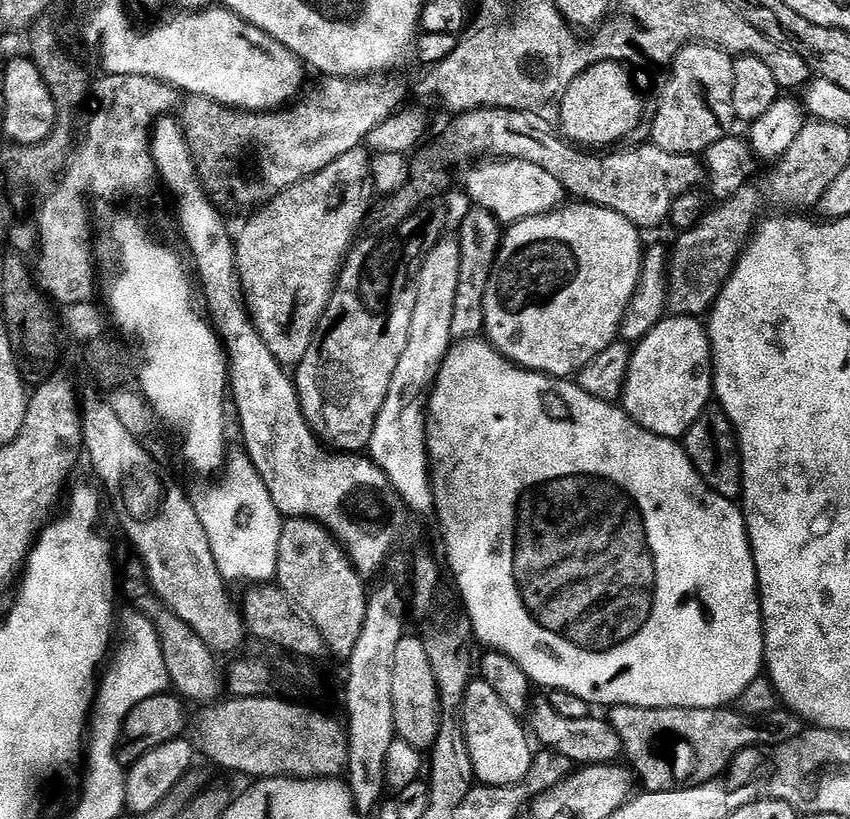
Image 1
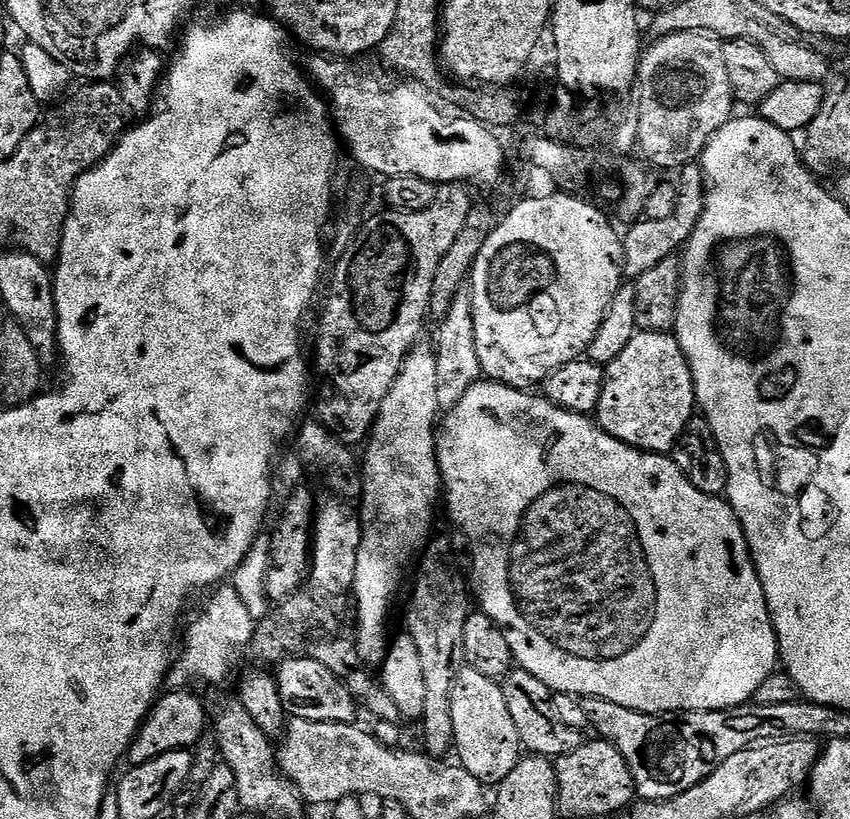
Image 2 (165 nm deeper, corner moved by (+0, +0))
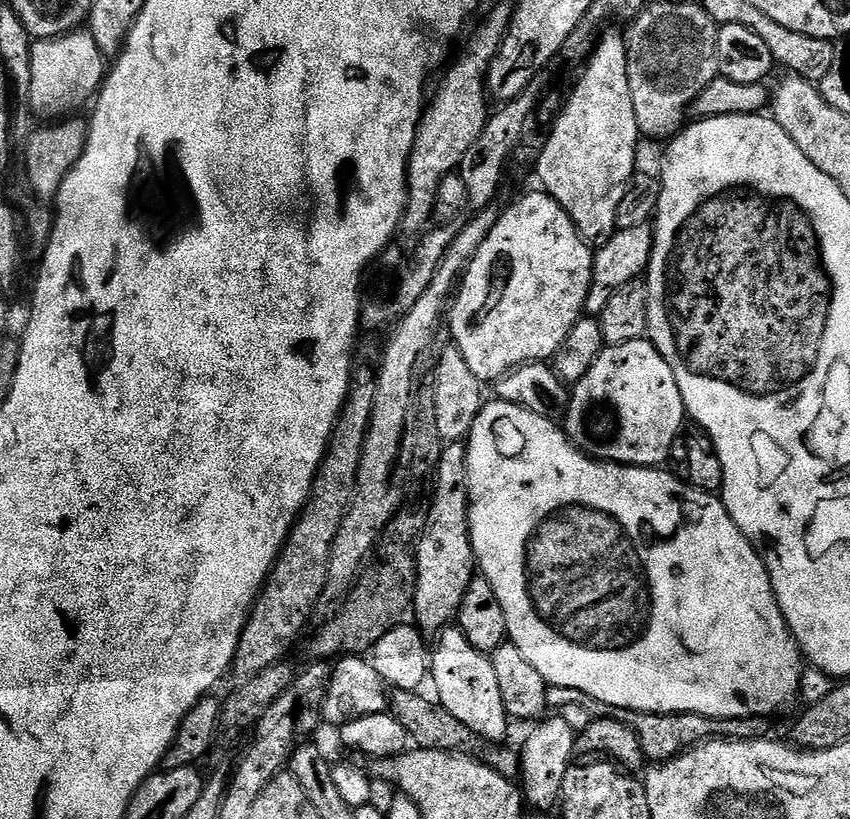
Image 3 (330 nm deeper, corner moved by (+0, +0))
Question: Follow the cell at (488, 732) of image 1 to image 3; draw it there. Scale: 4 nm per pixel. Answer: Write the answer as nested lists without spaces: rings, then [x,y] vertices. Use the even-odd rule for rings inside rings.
[[[456,626],[445,628],[436,642],[430,652],[430,680],[436,683],[435,699],[450,710],[458,722],[470,726],[474,734],[493,742],[503,741],[510,717],[504,709],[502,689],[498,687],[491,659],[485,653],[474,650],[474,646],[466,642],[466,634],[462,634]]]

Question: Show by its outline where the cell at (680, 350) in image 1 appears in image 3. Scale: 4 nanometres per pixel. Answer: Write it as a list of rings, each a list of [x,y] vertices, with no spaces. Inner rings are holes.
[[[647,338],[605,347],[594,366],[590,366],[590,370],[586,370],[584,377],[571,389],[568,407],[562,413],[564,433],[585,456],[610,464],[632,464],[635,468],[663,465],[663,460],[681,439],[684,420],[682,390],[678,390],[678,382],[674,382],[674,370],[666,366],[662,354],[658,354]]]

